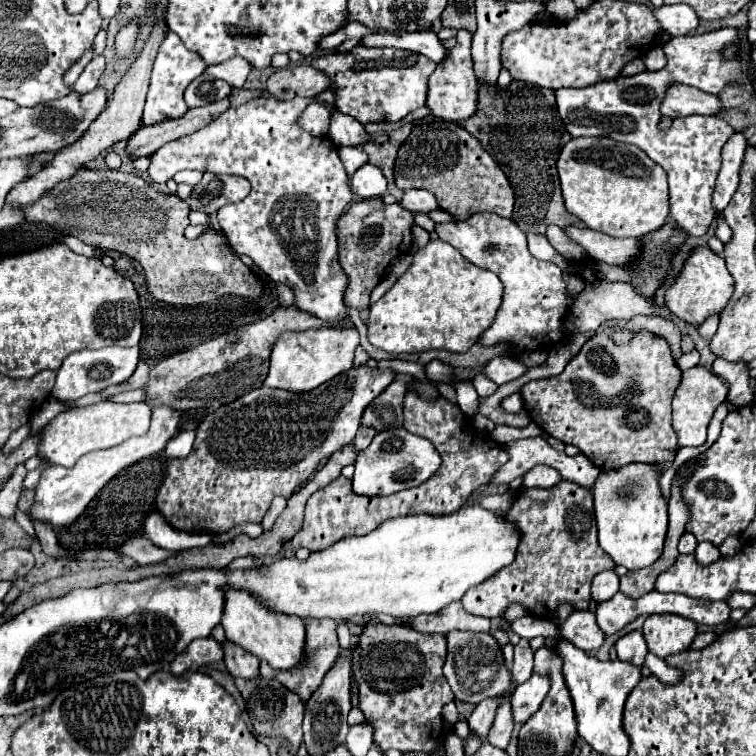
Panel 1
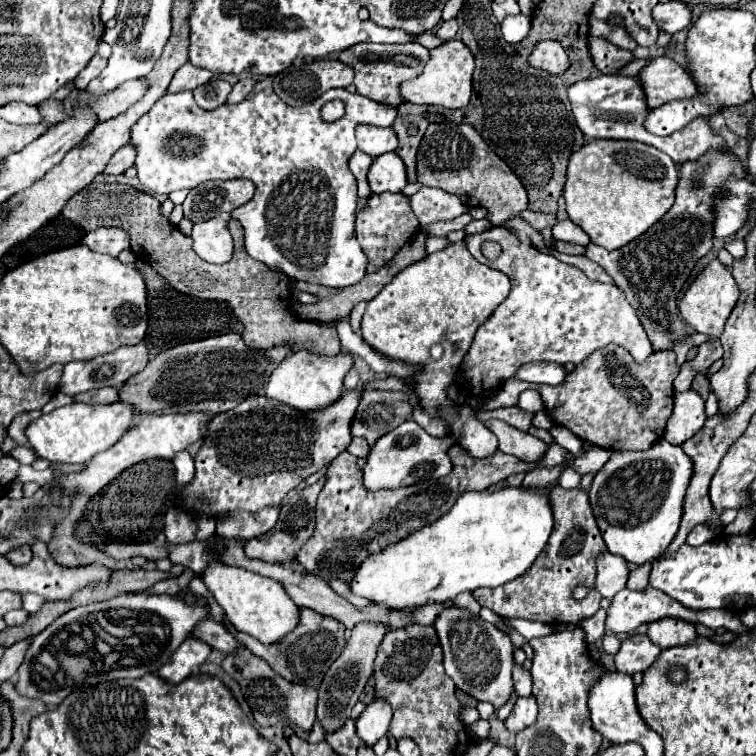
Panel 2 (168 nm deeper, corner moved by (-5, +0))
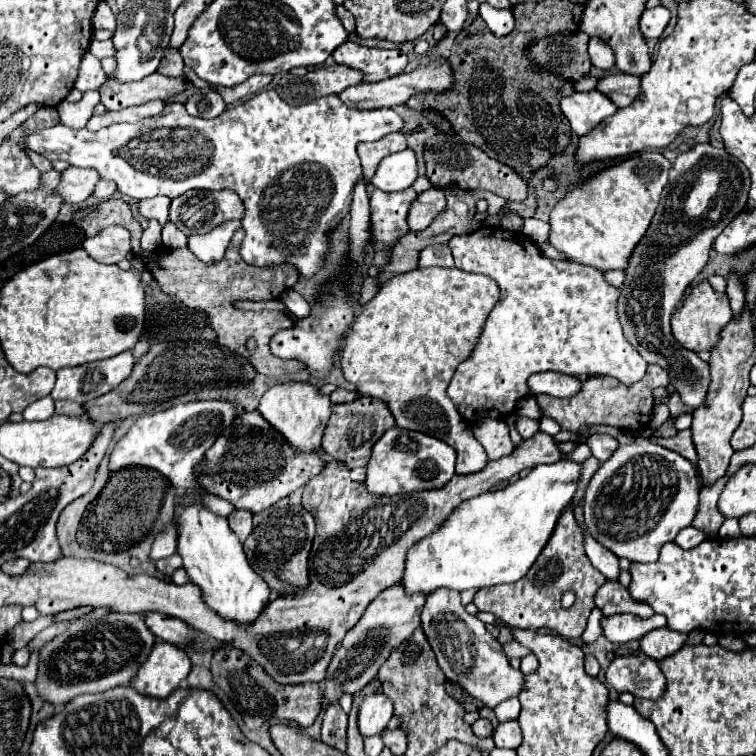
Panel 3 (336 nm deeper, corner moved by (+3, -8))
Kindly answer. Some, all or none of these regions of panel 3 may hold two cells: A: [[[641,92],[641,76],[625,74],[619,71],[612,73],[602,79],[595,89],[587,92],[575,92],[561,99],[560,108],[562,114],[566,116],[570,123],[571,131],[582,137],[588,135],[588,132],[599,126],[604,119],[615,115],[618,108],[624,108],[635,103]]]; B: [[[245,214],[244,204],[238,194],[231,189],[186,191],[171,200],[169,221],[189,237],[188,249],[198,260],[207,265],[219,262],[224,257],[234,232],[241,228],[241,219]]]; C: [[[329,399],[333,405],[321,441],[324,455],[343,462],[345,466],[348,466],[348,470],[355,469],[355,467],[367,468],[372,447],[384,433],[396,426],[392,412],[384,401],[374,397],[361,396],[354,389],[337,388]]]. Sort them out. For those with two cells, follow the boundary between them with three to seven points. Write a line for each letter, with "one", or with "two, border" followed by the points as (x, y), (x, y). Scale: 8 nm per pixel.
A: two, border (595, 88), (603, 92), (618, 107)
B: two, border (240, 220), (228, 219), (207, 232), (193, 234), (189, 238)
C: two, border (361, 396), (350, 402), (333, 404)

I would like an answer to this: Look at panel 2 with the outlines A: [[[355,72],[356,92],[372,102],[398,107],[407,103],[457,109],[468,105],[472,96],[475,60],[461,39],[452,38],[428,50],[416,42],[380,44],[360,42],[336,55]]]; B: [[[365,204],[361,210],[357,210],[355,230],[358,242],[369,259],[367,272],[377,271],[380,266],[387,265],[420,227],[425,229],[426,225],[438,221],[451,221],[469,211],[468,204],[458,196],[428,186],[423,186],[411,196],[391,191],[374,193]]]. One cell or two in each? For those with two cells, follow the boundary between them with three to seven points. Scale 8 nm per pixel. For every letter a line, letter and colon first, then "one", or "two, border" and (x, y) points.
A: two, border (430, 51), (420, 72), (406, 79), (398, 87), (399, 96), (404, 102)
B: two, border (410, 196), (410, 208), (420, 226)

